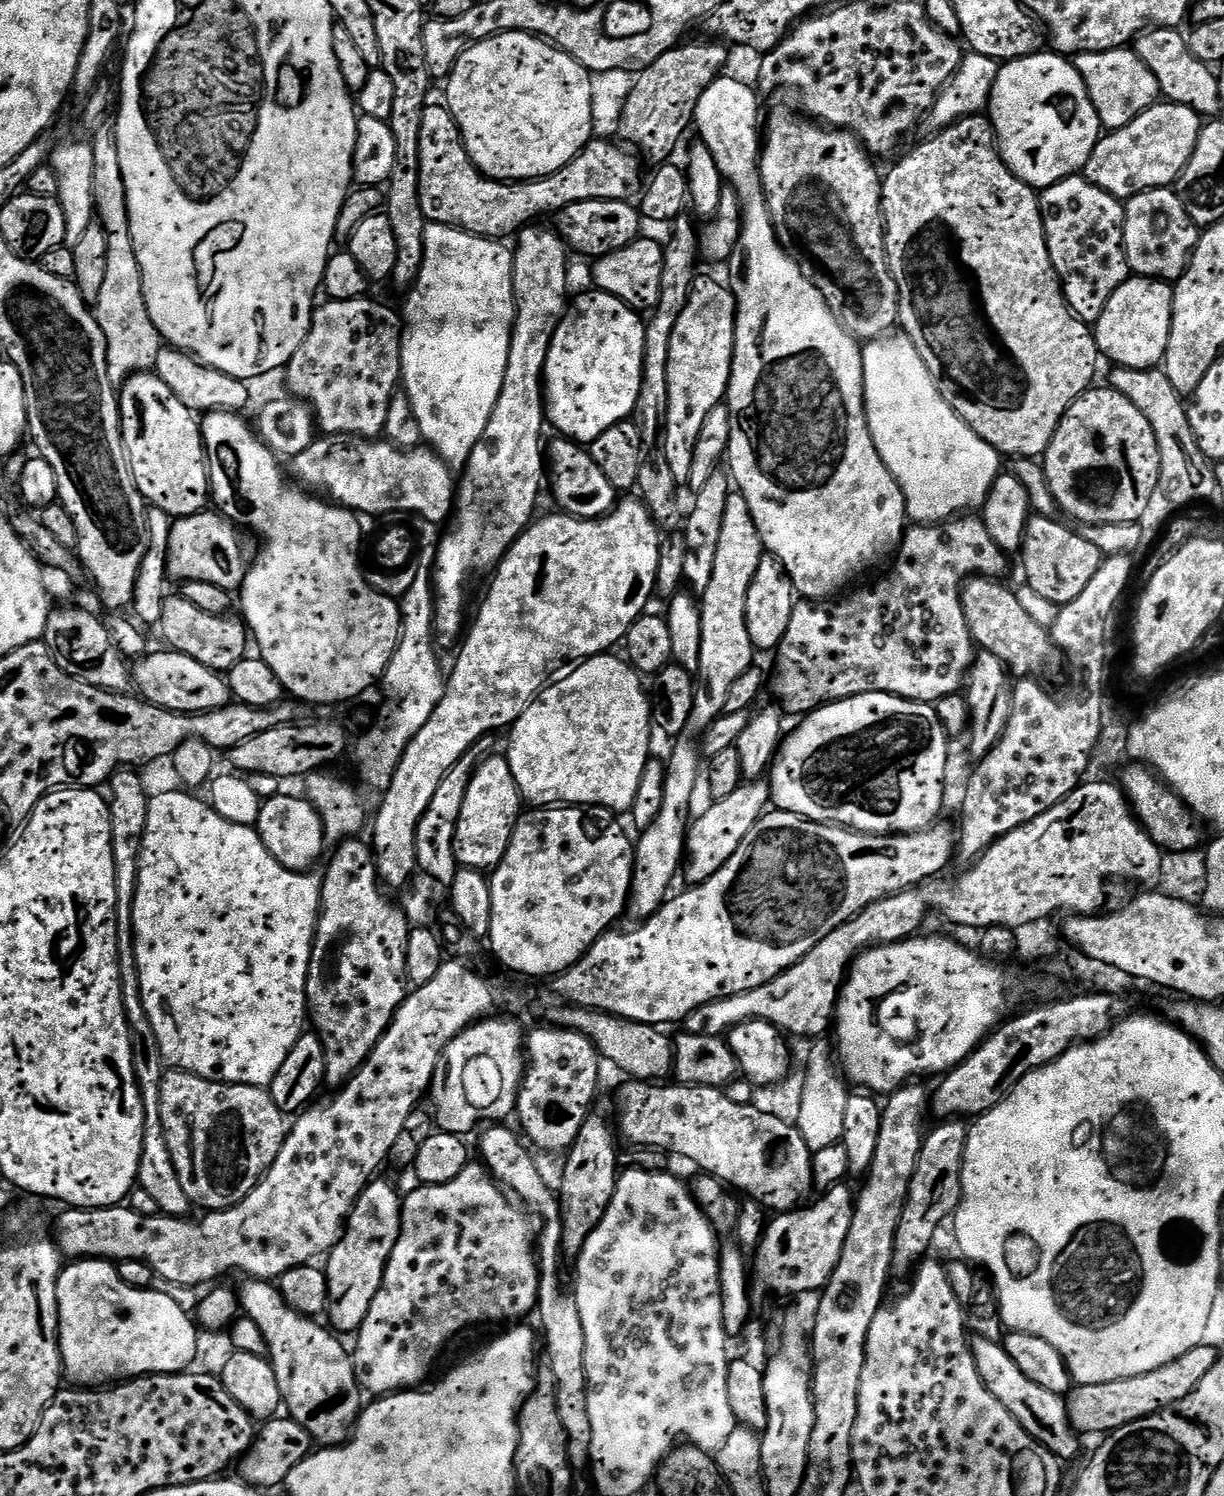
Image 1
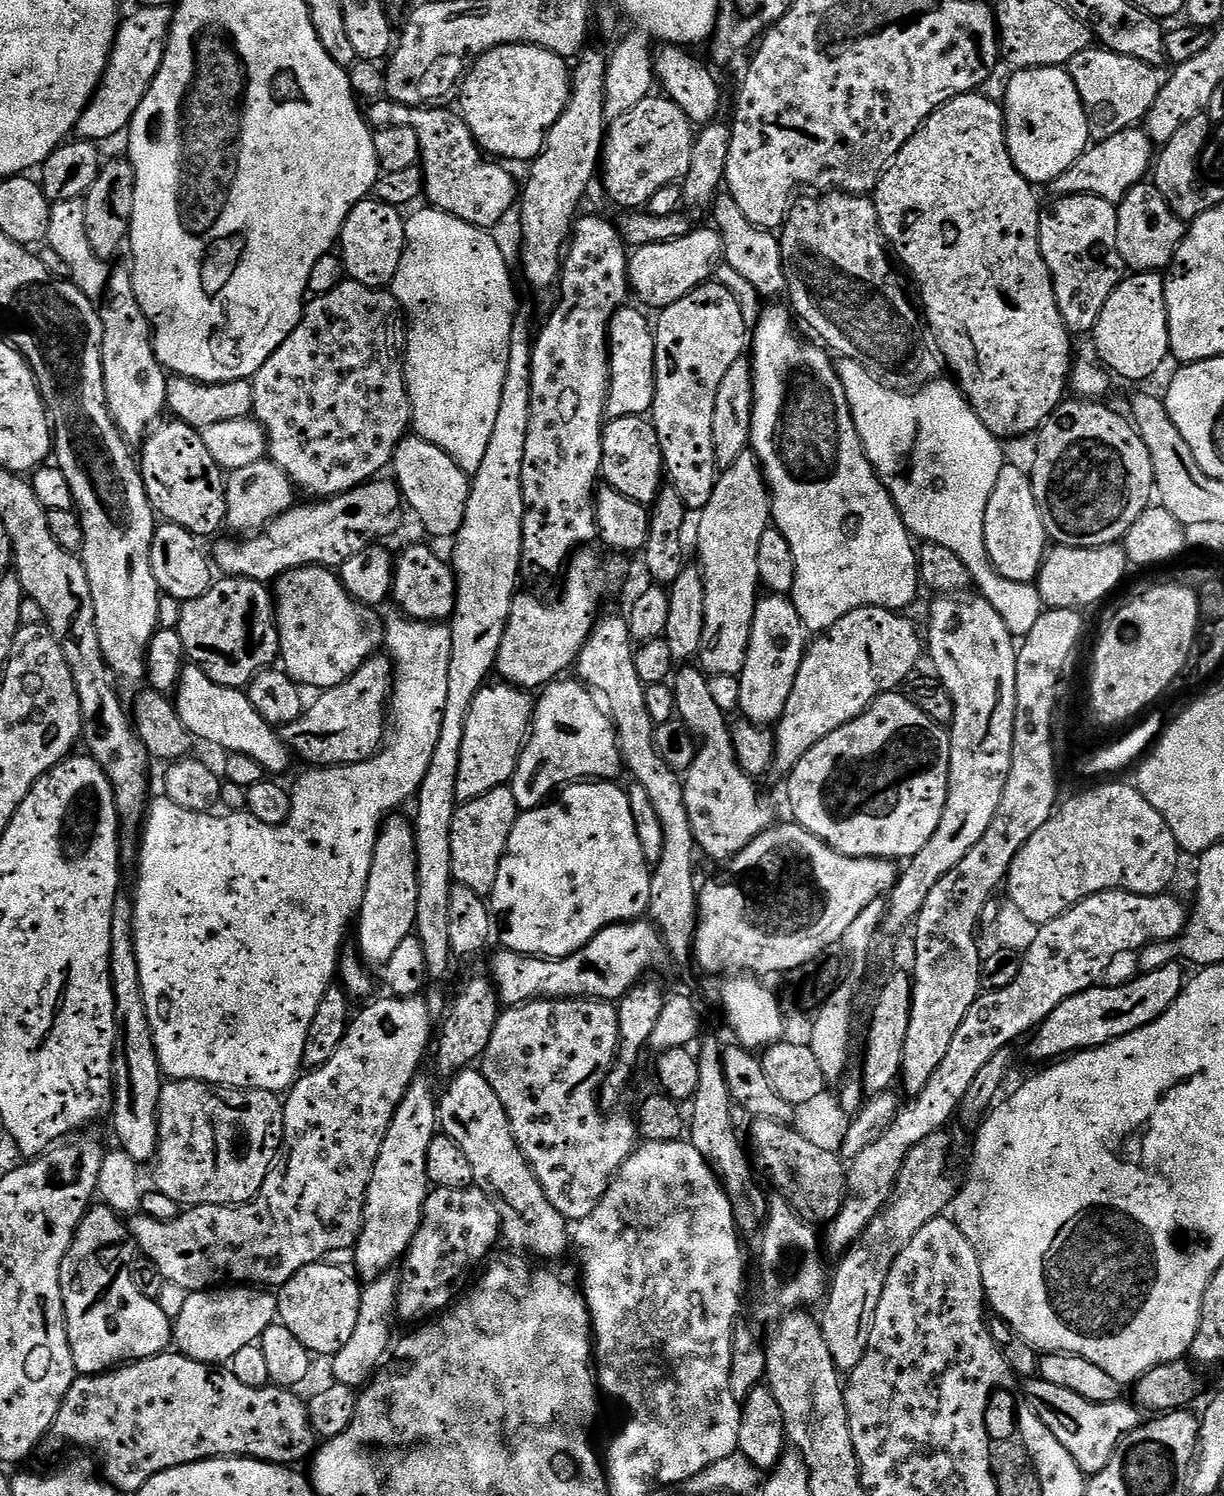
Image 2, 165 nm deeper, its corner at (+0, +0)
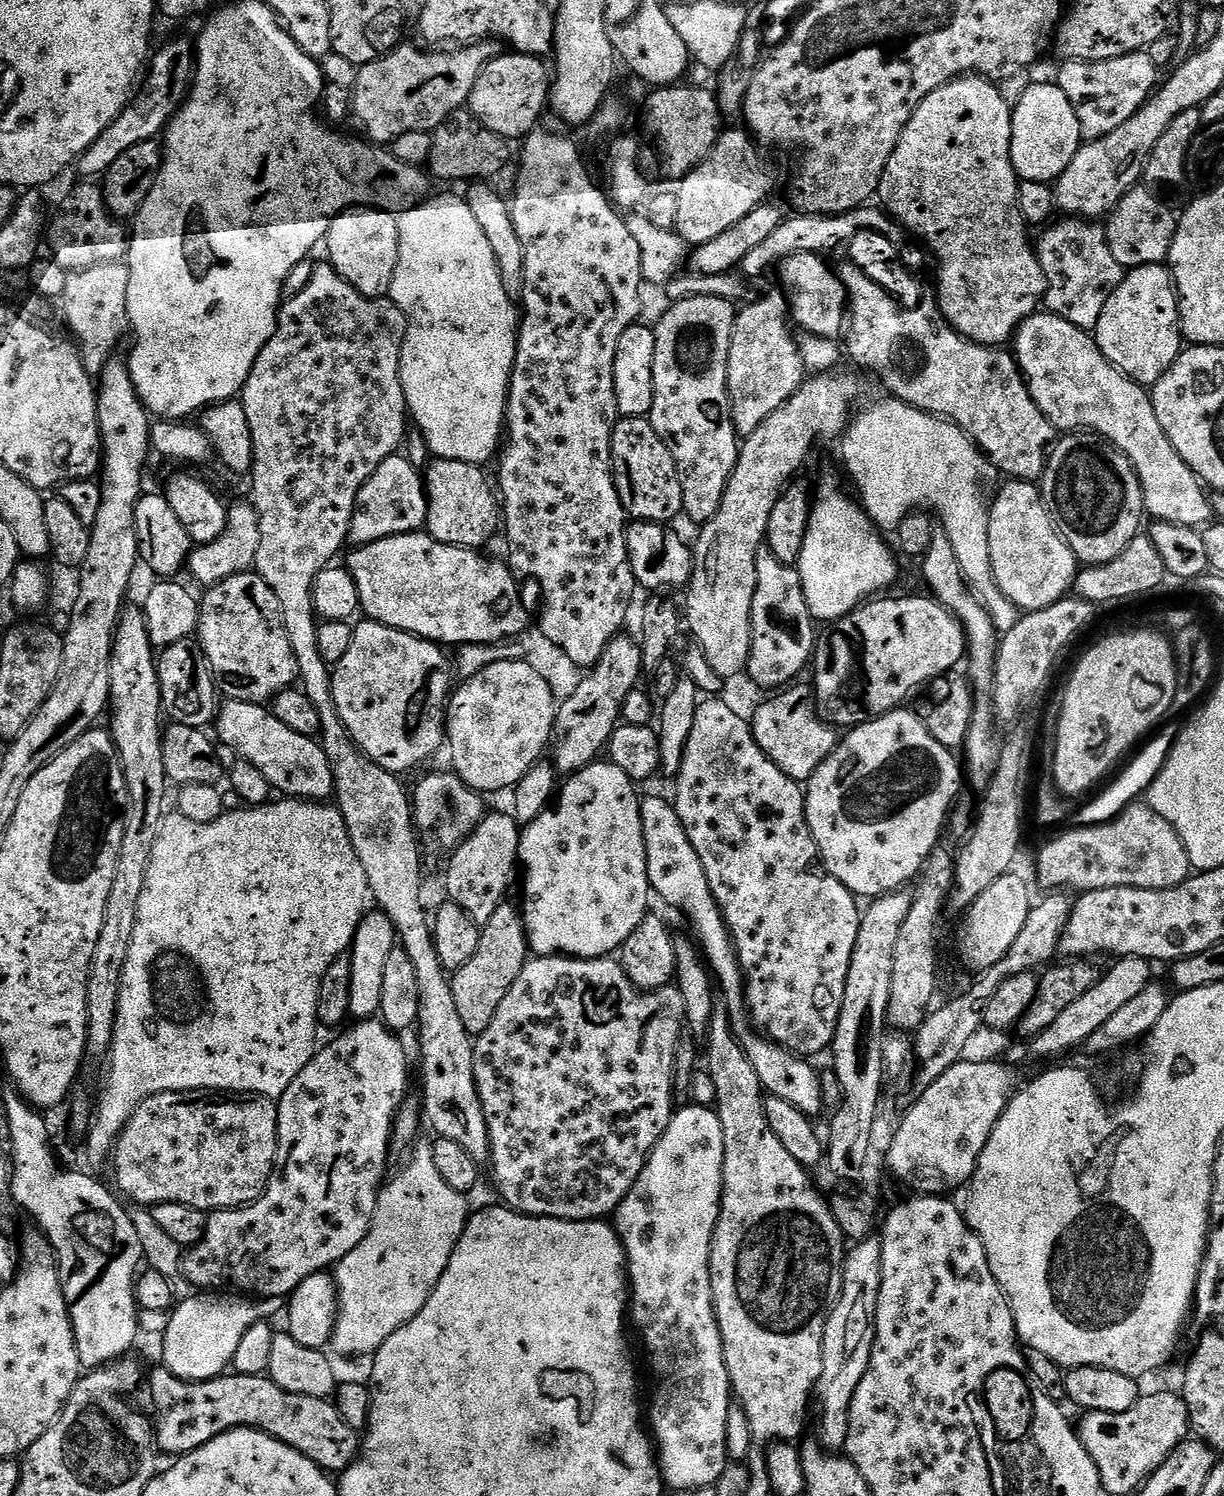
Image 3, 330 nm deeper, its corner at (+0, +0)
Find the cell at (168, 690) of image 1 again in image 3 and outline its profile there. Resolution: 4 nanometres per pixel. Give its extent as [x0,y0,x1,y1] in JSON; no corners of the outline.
[214,700,334,802]

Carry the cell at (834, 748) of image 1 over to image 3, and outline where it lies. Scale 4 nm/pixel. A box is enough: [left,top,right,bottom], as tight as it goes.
[804,706,962,898]

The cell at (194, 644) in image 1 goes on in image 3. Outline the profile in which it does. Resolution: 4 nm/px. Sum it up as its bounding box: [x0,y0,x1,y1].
[198,570,298,704]

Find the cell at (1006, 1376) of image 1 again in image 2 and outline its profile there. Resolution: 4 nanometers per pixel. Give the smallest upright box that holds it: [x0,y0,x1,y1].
[1023,1378,1142,1478]

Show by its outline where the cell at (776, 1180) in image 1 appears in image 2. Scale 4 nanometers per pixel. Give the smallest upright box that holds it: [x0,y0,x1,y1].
[748,1119,847,1224]

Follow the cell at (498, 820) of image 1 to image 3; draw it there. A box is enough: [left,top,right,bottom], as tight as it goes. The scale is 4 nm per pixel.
[444,811,521,926]

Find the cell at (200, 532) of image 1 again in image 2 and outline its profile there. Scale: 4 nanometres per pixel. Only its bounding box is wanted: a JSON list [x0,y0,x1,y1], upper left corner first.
[210,479,406,584]

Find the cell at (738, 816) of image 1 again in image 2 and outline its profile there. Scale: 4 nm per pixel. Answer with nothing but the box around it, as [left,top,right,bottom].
[774,608,922,777]

